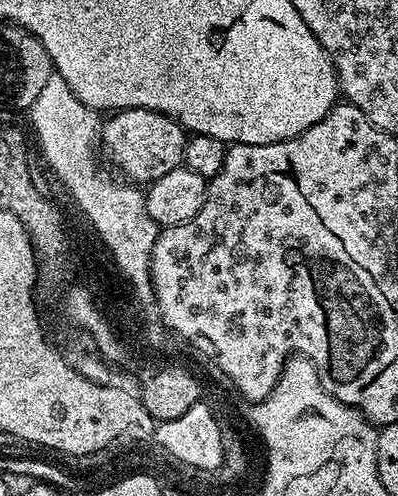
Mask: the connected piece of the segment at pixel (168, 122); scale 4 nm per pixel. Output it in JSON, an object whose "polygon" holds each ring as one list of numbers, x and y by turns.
{"polygon":[[121,109,101,125,101,153,108,157,128,182,143,187,183,165,188,134,172,117,148,109]]}

